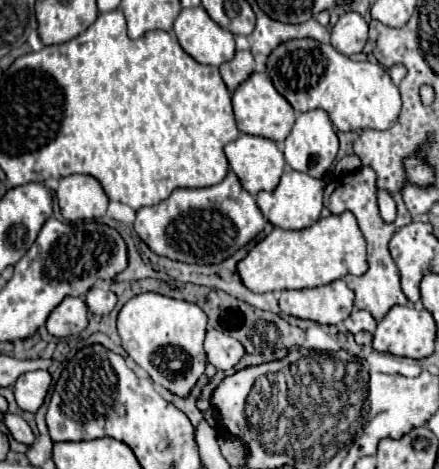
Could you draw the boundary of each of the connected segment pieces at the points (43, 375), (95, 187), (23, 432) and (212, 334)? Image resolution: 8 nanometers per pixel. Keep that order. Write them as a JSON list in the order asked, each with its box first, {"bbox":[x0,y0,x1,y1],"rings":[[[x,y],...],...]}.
[{"bbox":[15,371,51,413],"rings":[[[29,371],[29,373],[23,373],[17,379],[17,383],[15,383],[17,405],[23,411],[35,413],[43,405],[45,395],[49,391],[49,385],[51,385],[49,371]]]},{"bbox":[57,175,109,221],"rings":[[[69,175],[61,177],[57,187],[57,199],[61,215],[67,221],[99,219],[105,215],[109,197],[101,183],[91,175]]]},{"bbox":[1,413,35,445],"rings":[[[5,413],[1,415],[1,419],[5,421],[5,425],[9,427],[11,435],[19,441],[19,443],[25,443],[25,445],[31,445],[35,441],[35,435],[31,431],[31,427],[27,425],[27,421],[19,415],[11,415],[11,413]]]},{"bbox":[203,329,245,371],"rings":[[[217,329],[207,331],[203,347],[205,347],[207,361],[223,371],[231,369],[245,355],[245,349],[237,339],[233,339],[231,335],[223,335]]]}]

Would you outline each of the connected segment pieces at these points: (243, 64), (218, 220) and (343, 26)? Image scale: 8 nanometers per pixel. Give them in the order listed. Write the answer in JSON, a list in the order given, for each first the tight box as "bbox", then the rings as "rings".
[{"bbox":[219,51,255,91],"rings":[[[237,51],[235,57],[219,67],[221,77],[227,85],[229,91],[235,91],[237,85],[241,85],[253,71],[255,71],[255,61],[249,51]]]},{"bbox":[135,171,265,265],"rings":[[[229,171],[229,175],[213,187],[175,189],[169,199],[151,207],[141,207],[135,219],[135,233],[149,245],[151,251],[167,259],[199,265],[221,263],[253,241],[263,227],[265,219],[255,203],[255,197],[241,187],[233,171]]]},{"bbox":[331,11,367,57],"rings":[[[349,11],[333,25],[331,45],[347,57],[361,53],[363,45],[367,43],[367,29],[367,21],[359,13]]]}]

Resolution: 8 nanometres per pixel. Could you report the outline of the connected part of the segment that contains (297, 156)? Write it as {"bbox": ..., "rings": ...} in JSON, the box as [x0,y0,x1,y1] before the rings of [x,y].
{"bbox":[283,109,339,179],"rings":[[[313,109],[313,111],[307,111],[307,113],[299,113],[291,133],[283,141],[283,153],[285,153],[287,165],[295,171],[307,173],[307,175],[317,177],[317,179],[327,173],[327,169],[331,167],[331,163],[337,157],[337,151],[339,151],[337,133],[335,133],[335,127],[333,127],[329,115],[323,109]]]}

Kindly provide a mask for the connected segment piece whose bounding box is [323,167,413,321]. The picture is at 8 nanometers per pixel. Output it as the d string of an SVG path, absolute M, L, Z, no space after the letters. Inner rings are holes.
M361 167L357 173L349 173L349 175L343 175L339 179L333 179L327 187L325 187L325 207L331 211L331 213L343 213L343 211L351 211L355 217L357 217L357 223L363 231L363 237L367 241L367 261L369 261L369 271L361 277L353 277L353 275L347 275L343 281L347 283L349 289L353 289L355 293L355 307L357 309L365 309L369 311L377 321L381 321L387 311L393 307L393 305L407 305L407 297L403 295L401 291L401 285L399 285L399 273L397 273L397 267L389 255L389 249L387 249L387 243L389 239L393 237L393 233L403 227L403 225L409 225L413 219L401 199L401 193L395 193L393 195L395 203L397 203L397 219L393 223L385 223L379 215L379 207L377 207L377 175L371 167Z

